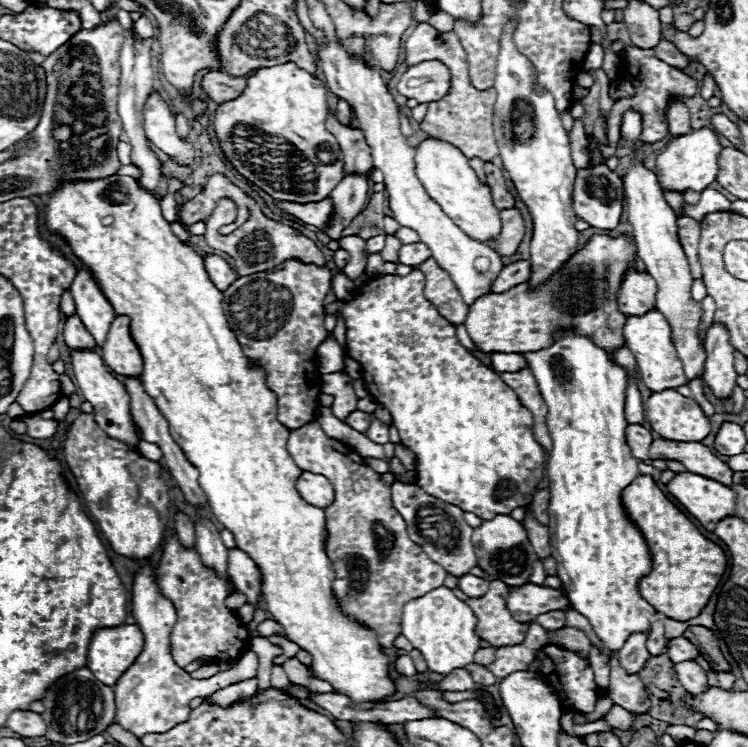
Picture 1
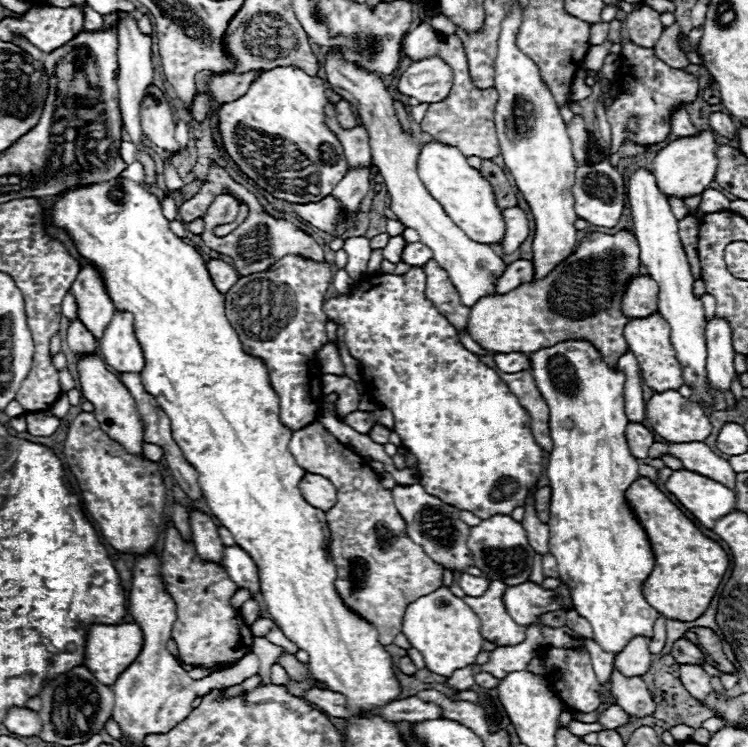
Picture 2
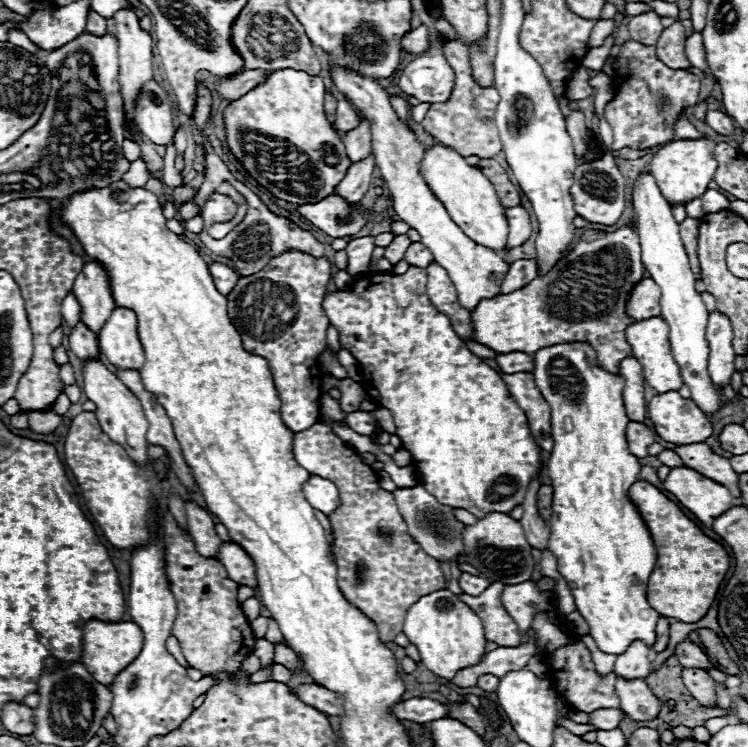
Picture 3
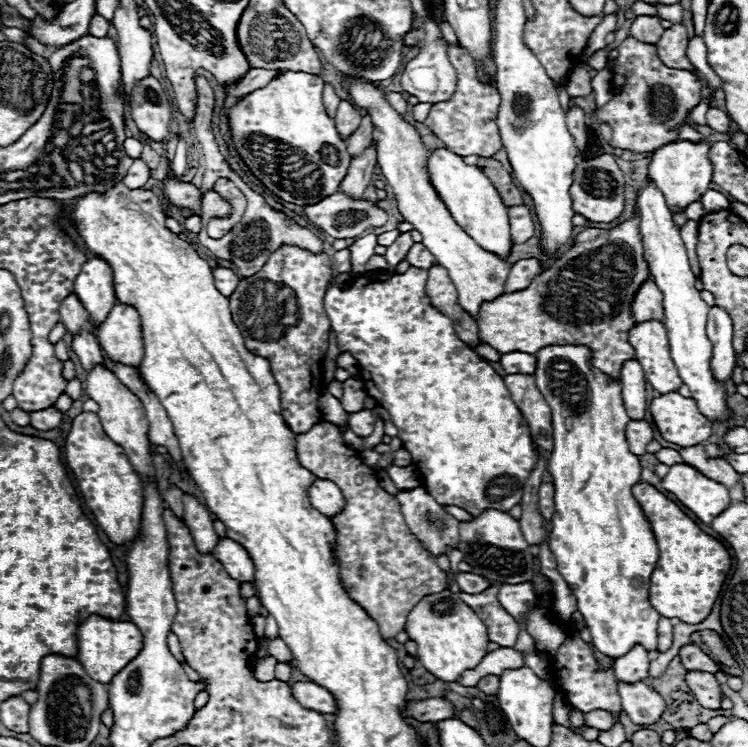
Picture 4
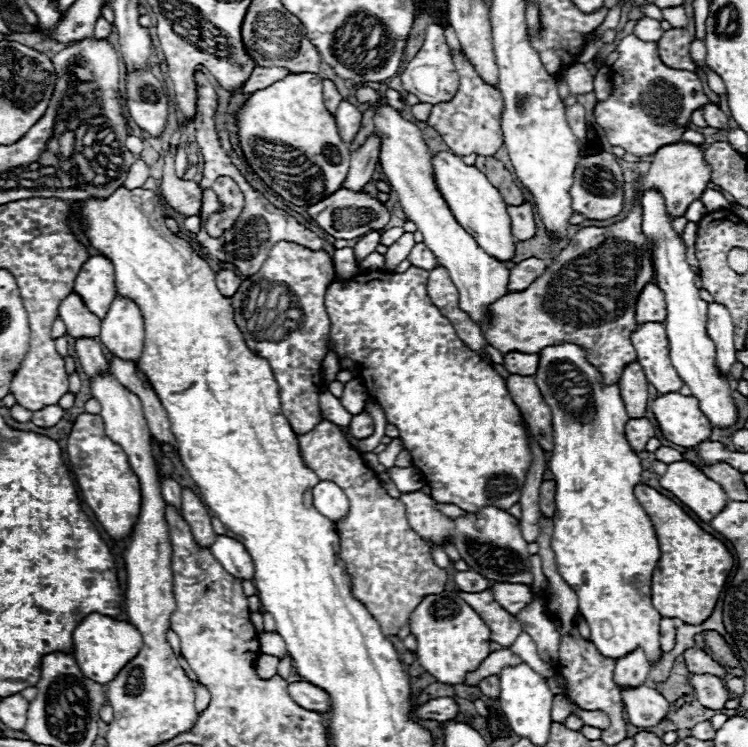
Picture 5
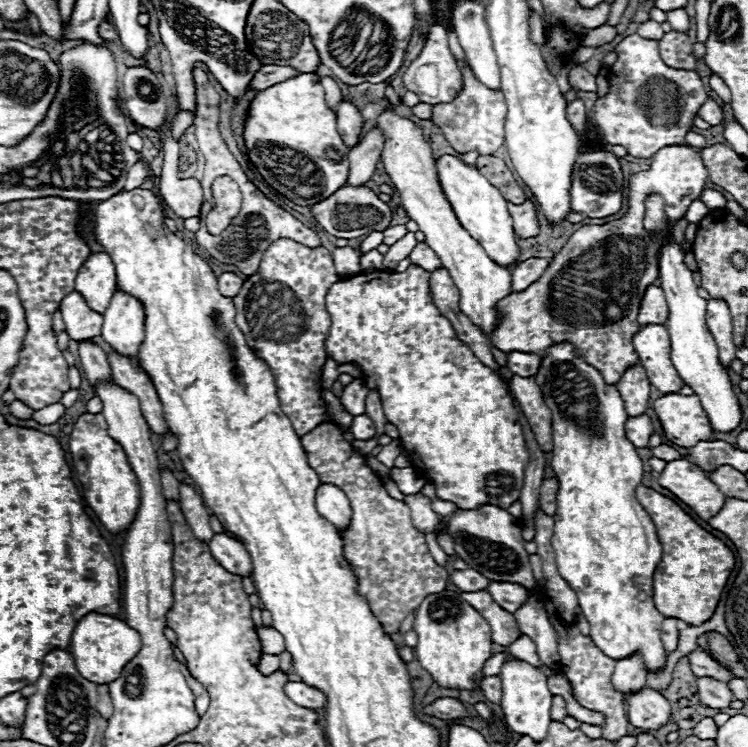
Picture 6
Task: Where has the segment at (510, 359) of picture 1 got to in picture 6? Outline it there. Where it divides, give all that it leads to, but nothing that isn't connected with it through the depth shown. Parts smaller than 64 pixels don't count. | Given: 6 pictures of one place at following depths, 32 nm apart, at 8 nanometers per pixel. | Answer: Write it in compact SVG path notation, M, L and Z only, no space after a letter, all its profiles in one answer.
M510 352L508 354L508 370L518 376L534 376L540 368L540 356L538 354L526 354L526 352Z

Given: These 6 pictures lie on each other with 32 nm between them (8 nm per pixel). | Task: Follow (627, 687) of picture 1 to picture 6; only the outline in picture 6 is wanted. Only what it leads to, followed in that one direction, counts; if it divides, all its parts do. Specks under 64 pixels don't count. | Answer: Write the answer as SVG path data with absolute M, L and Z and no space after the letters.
M642 688L640 692L628 692L624 694L624 700L628 702L628 720L636 728L656 730L670 720L668 700L652 688Z

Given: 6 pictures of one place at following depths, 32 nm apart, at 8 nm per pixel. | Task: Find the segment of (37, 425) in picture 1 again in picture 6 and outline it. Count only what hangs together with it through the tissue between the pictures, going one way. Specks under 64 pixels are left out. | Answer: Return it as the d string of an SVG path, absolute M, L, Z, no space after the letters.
M58 402L58 404L50 404L50 406L42 408L42 410L36 410L36 412L34 412L34 416L32 416L32 420L36 420L38 424L48 426L48 424L58 422L58 420L62 418L64 410L66 410L66 408L64 408L60 402Z

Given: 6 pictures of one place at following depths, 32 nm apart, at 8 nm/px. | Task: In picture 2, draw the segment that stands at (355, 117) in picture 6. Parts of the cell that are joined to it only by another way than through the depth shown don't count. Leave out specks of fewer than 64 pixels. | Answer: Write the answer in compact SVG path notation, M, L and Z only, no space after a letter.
M340 100L336 104L336 118L338 118L342 128L354 128L356 126L356 114L346 100Z

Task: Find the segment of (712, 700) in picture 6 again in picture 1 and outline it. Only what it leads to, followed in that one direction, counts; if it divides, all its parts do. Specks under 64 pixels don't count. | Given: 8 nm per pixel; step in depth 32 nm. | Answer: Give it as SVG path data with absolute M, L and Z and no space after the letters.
M686 660L686 662L676 662L676 678L680 680L680 684L692 692L692 694L700 694L706 688L706 672L700 668L700 664Z

